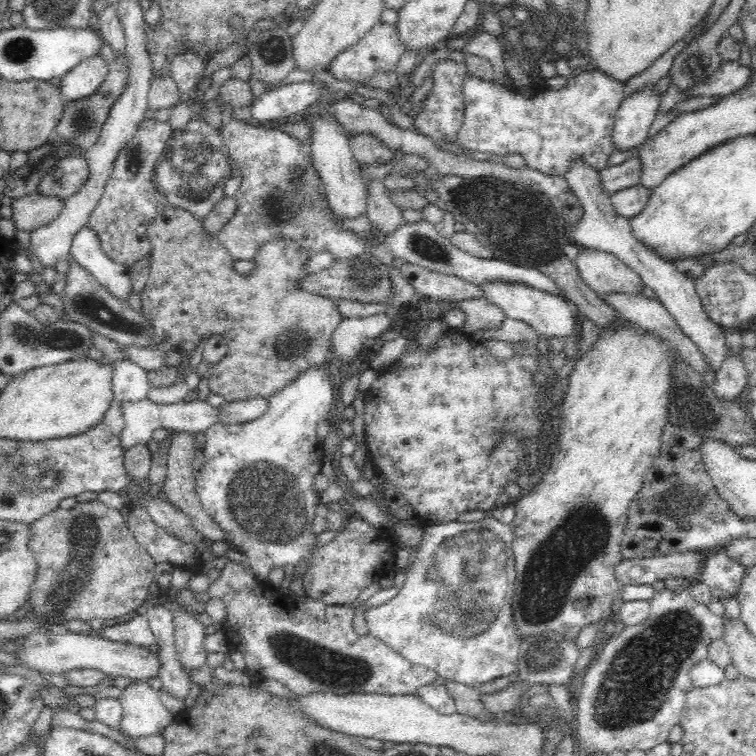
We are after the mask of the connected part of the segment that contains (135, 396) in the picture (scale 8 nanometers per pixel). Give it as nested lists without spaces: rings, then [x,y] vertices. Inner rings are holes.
[[[130,359],[114,363],[111,383],[113,401],[120,403],[145,400],[151,388],[147,374],[147,370]]]

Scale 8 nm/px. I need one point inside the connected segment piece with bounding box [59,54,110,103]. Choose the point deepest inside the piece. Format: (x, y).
(87, 75)

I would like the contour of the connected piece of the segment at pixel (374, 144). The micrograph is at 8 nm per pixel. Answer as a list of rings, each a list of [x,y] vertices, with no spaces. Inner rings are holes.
[[[369,132],[351,133],[348,138],[348,145],[352,149],[354,159],[361,165],[390,162],[397,154]]]

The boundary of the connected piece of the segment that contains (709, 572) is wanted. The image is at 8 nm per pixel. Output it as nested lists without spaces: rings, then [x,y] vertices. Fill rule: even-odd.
[[[714,549],[703,562],[698,578],[709,586],[712,598],[726,602],[726,597],[740,590],[744,575],[745,566],[732,560],[723,550]]]

